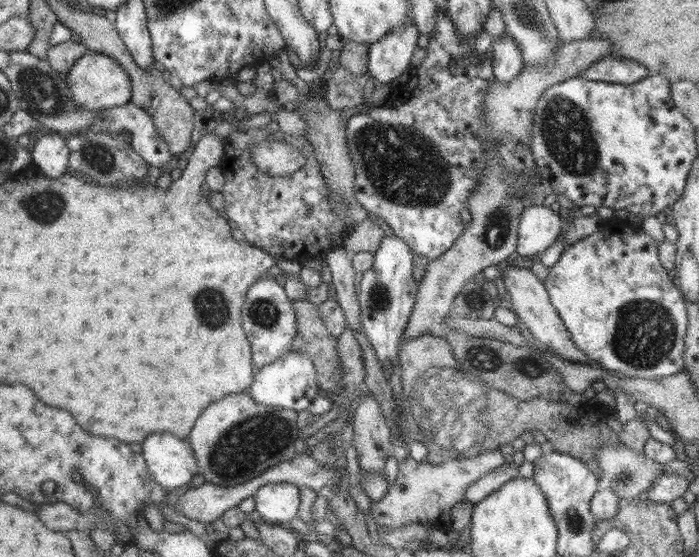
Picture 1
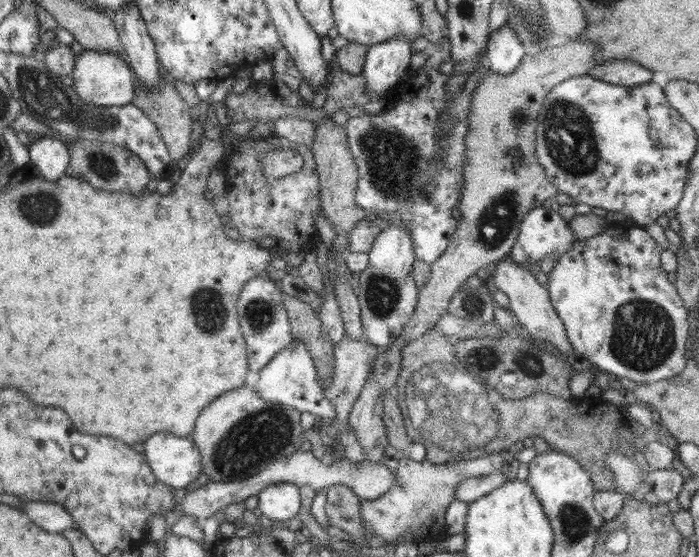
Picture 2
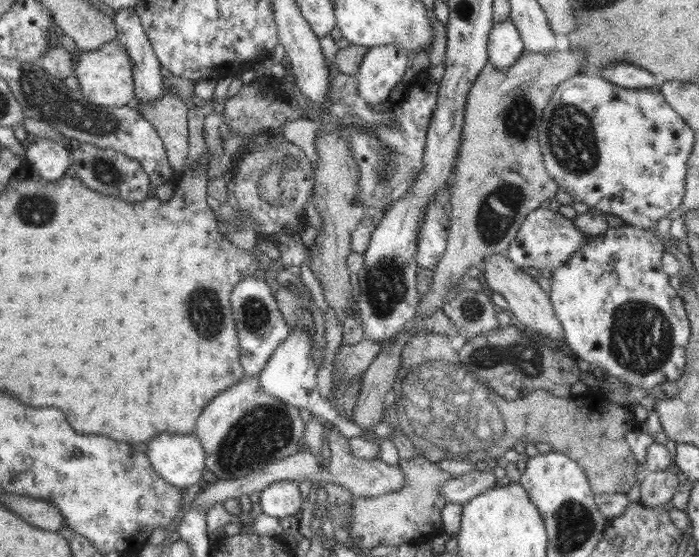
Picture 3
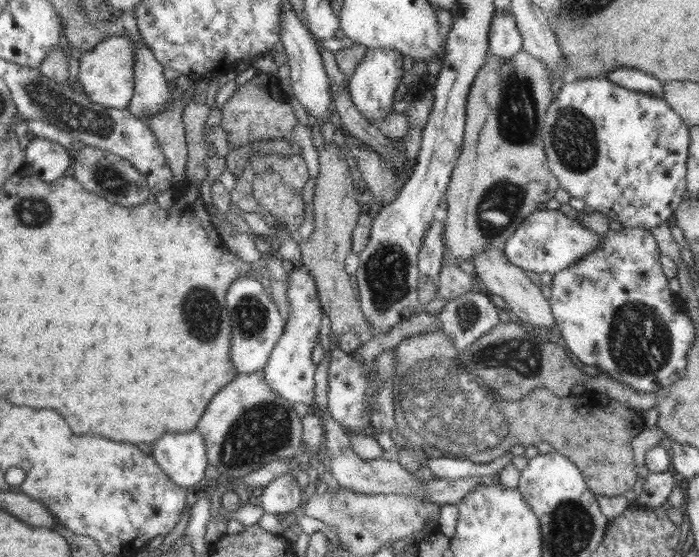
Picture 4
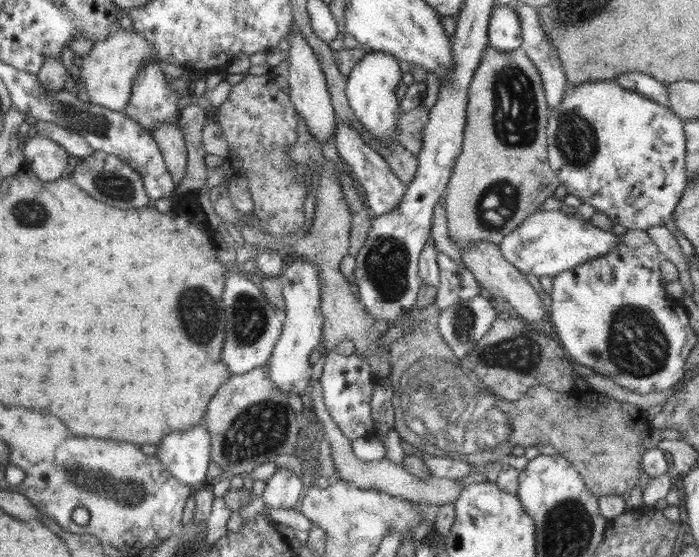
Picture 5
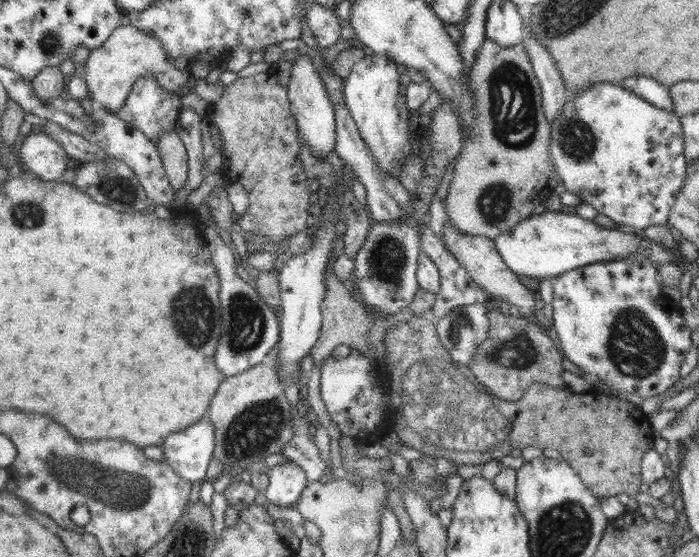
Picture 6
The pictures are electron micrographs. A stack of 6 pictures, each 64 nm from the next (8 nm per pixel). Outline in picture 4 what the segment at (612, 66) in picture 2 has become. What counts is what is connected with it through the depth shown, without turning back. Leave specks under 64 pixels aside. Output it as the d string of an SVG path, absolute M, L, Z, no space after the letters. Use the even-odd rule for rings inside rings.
M618 68L614 69L609 74L608 80L627 88L628 90L641 91L644 94L650 96L657 96L663 98L663 83L654 76L650 76L647 72L640 72L640 70L634 70L634 68Z

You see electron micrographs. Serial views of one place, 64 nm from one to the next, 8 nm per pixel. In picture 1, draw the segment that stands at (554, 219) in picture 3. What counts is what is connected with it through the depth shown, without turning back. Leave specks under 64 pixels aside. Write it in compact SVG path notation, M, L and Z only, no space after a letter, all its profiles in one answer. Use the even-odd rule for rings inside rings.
M548 203L525 208L519 220L516 253L522 258L540 256L560 234L565 235L563 224L559 213L550 209Z

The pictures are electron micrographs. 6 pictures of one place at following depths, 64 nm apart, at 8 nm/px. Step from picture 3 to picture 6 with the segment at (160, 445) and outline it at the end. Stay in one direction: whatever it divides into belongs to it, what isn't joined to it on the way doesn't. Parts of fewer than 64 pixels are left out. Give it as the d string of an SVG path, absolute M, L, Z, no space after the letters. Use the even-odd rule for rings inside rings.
M200 419L183 431L174 432L161 444L164 463L182 480L191 485L206 478L206 472L215 449L212 421Z

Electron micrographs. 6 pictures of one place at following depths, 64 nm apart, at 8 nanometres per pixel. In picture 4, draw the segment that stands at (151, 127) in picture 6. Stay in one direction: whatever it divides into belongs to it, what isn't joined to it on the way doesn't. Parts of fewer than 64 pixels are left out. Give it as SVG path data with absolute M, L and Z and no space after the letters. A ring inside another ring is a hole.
M124 11L117 13L114 20L114 31L118 36L122 36L132 41L134 45L135 64L133 65L133 97L129 102L128 111L138 119L147 122L148 117L156 115L162 111L172 99L172 93L168 91L168 80L163 75L163 64L154 57L152 51L142 38L138 30L136 17L132 11Z

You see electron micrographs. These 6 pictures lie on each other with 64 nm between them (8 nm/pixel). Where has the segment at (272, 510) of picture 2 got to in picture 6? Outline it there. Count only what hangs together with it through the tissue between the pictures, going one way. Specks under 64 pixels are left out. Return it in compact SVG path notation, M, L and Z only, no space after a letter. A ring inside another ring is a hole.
M293 461L276 464L268 478L269 487L264 495L272 504L286 508L296 504L308 484L304 470Z

